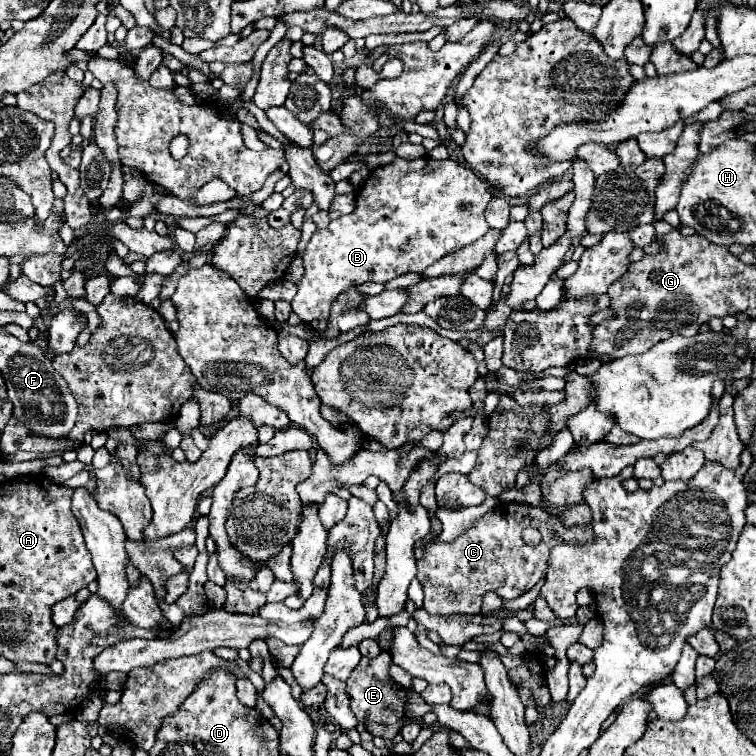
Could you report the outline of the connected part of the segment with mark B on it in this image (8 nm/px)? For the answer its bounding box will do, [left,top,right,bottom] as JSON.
[292,156,492,324]

